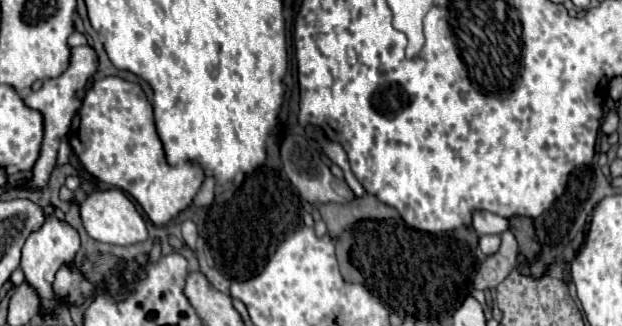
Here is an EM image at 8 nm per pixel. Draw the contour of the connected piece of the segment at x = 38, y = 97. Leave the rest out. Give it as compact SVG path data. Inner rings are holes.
M77 46L77 48L71 48L71 58L69 58L69 66L63 74L59 74L57 78L49 78L43 82L43 86L37 90L37 92L31 92L29 96L23 98L23 102L31 108L31 110L37 110L43 114L43 144L41 144L41 152L39 152L39 158L37 162L33 164L33 176L23 180L21 188L27 188L27 190L45 190L49 186L49 176L57 164L57 148L59 148L59 140L61 136L65 136L69 132L69 126L71 126L71 120L77 112L77 108L81 106L81 100L77 98L77 92L81 92L87 84L87 80L91 78L91 74L97 70L97 58L95 58L95 50L89 48L89 46Z

